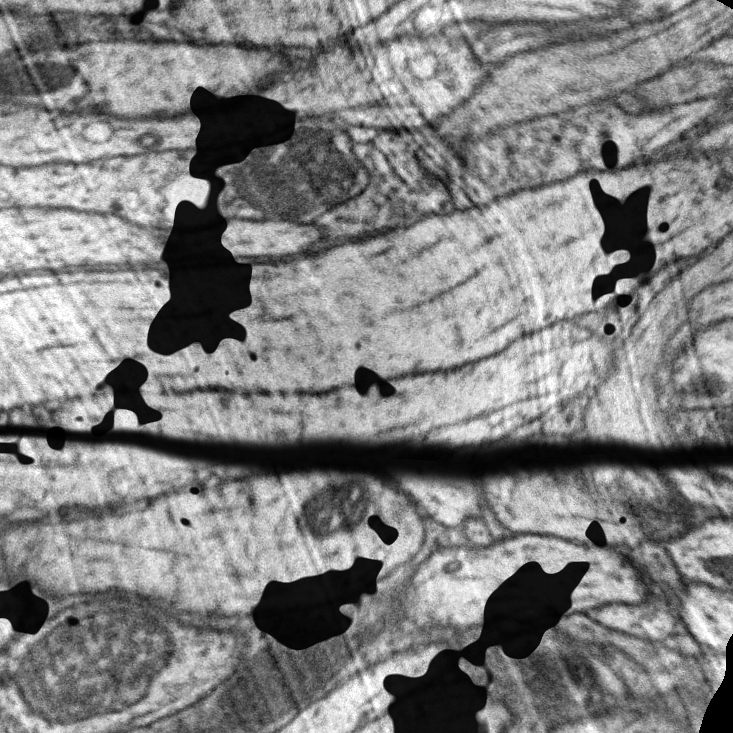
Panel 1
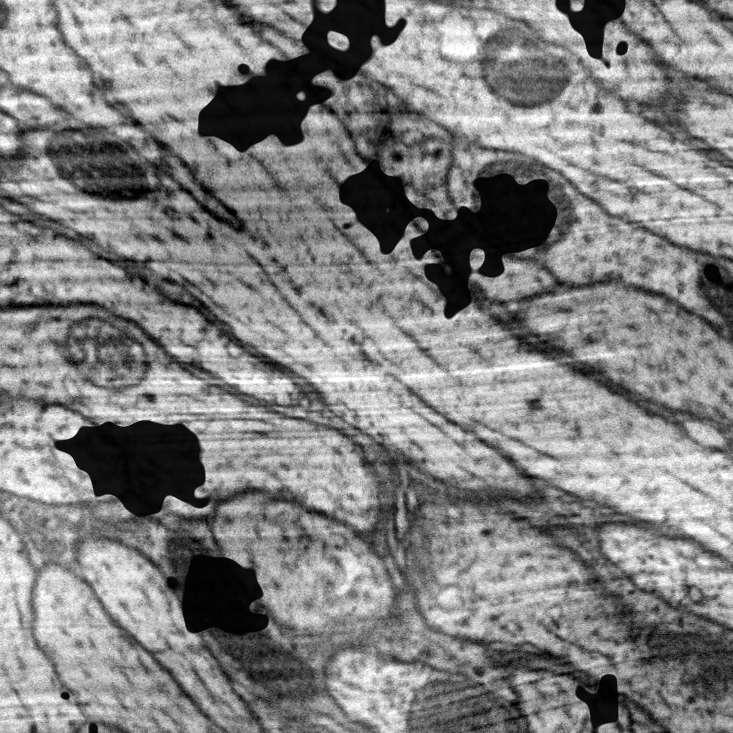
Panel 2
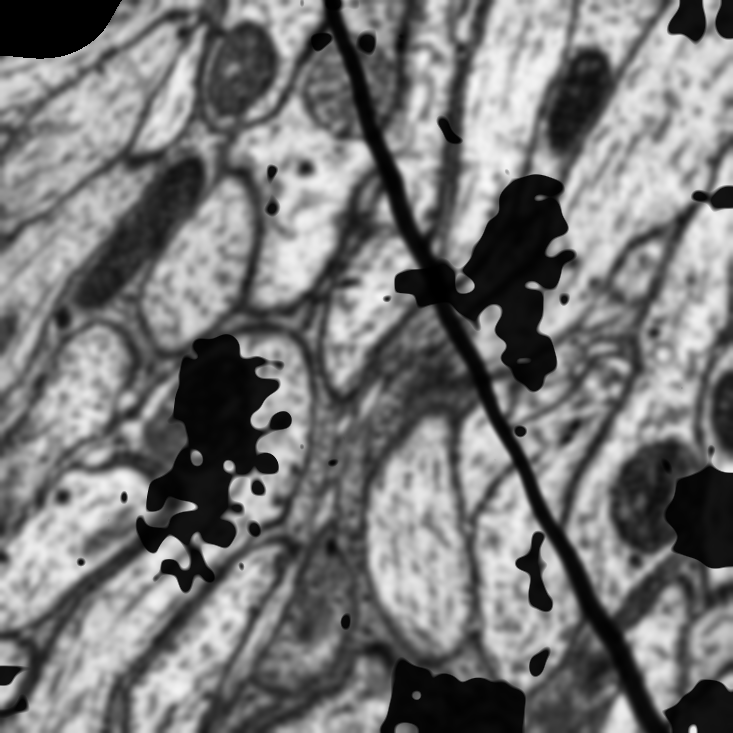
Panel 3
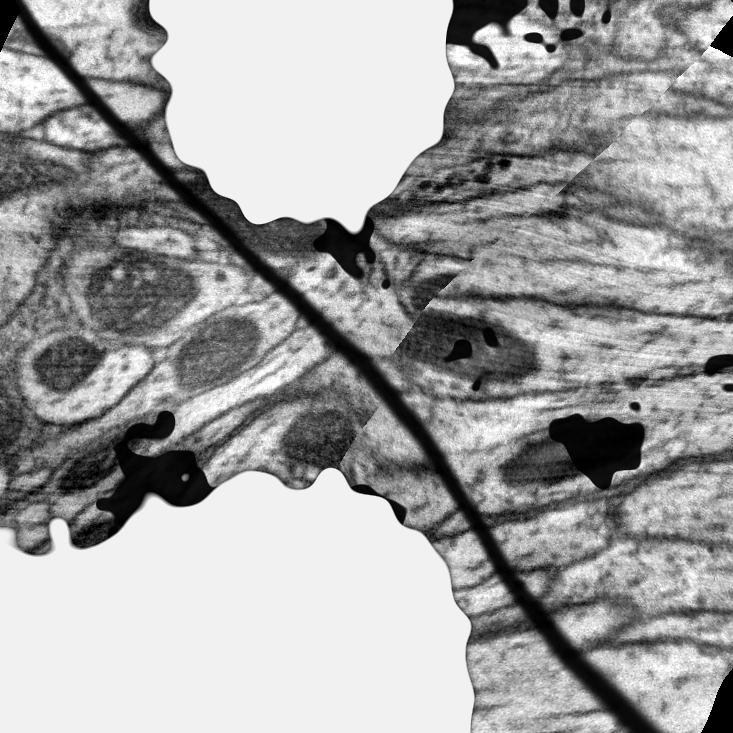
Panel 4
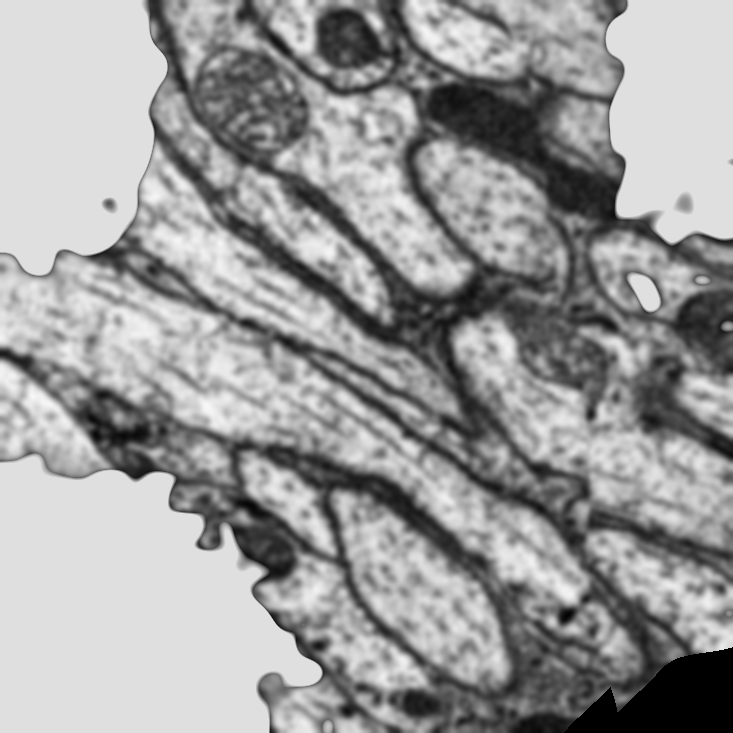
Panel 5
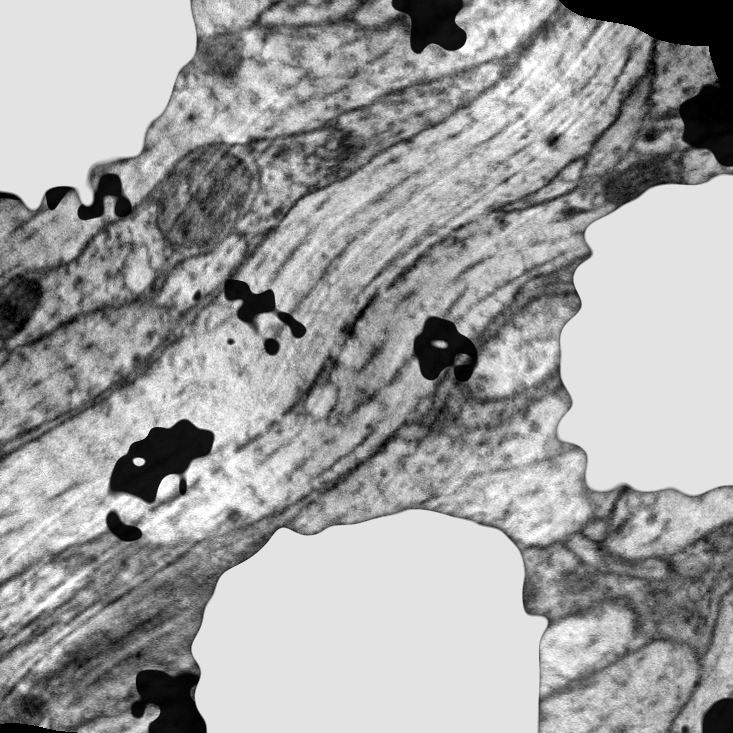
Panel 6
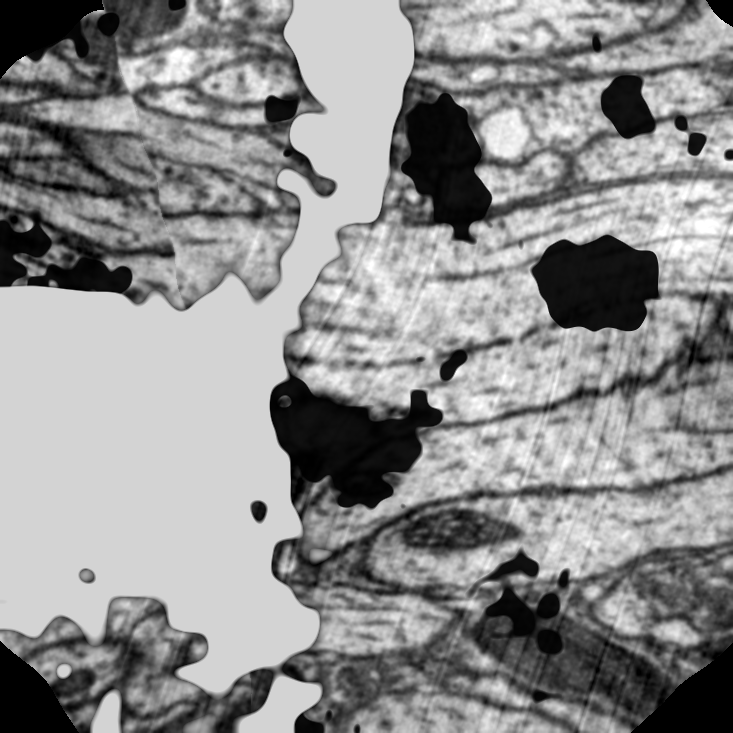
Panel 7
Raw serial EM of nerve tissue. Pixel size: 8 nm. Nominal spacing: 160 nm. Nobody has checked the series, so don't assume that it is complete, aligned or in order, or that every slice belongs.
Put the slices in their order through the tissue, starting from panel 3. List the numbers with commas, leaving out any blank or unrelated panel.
3, 5, 2, 6, 1, 7, 4

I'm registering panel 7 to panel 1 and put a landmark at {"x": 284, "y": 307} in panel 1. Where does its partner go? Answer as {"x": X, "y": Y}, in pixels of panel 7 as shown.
{"x": 459, "y": 266}

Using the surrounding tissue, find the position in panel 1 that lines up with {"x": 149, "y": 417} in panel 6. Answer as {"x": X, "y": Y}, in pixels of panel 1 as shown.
{"x": 145, "y": 310}

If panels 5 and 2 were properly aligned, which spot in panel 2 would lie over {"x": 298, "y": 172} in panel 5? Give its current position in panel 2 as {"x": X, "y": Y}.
{"x": 189, "y": 372}

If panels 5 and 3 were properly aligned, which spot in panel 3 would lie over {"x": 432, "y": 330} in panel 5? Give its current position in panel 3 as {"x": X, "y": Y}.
{"x": 304, "y": 365}

